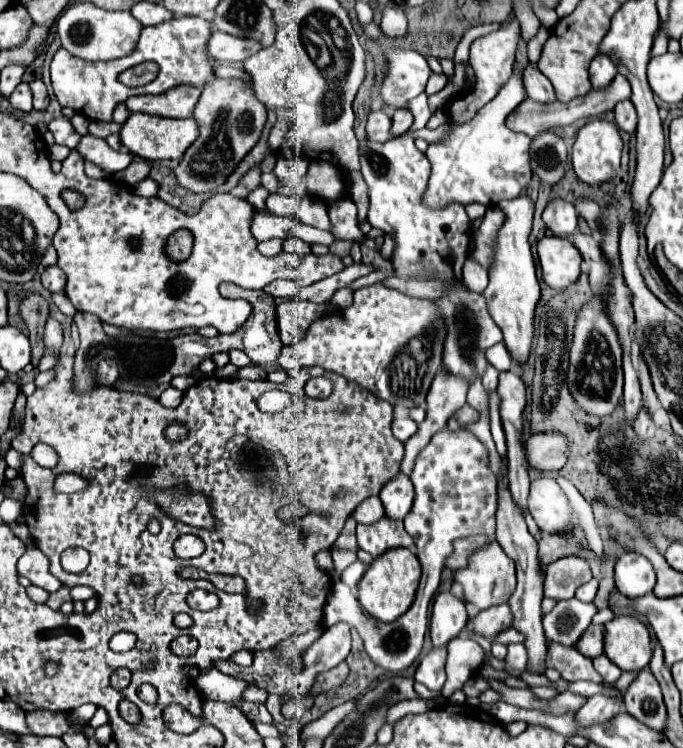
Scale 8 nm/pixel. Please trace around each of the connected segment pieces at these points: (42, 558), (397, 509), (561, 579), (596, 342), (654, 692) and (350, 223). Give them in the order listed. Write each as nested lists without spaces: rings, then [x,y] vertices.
[[[27,545],[26,552],[17,562],[17,570],[21,576],[29,578],[35,586],[41,586],[49,592],[55,592],[61,588],[61,582],[49,574],[49,560],[47,556],[35,545]]]
[[[399,474],[395,480],[385,484],[385,488],[379,494],[385,516],[391,520],[405,520],[409,514],[409,508],[413,508],[413,484],[407,476]]]
[[[565,556],[545,568],[545,596],[553,600],[573,598],[575,590],[591,580],[589,564],[579,556]]]
[[[595,296],[577,312],[565,382],[577,406],[587,414],[609,416],[619,406],[623,388],[621,344],[617,340],[617,330],[609,324],[609,316],[605,316],[605,304],[601,304]]]
[[[643,668],[635,682],[623,694],[625,710],[637,718],[641,724],[655,732],[665,732],[667,728],[667,708],[659,682],[649,668]]]
[[[337,200],[329,206],[329,218],[333,224],[335,238],[341,240],[363,240],[365,234],[357,222],[357,208],[353,200]]]

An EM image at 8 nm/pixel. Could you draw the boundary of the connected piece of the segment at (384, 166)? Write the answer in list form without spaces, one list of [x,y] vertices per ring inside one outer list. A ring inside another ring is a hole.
[[[409,132],[403,136],[397,136],[389,142],[363,140],[359,146],[361,146],[361,174],[367,182],[369,200],[371,200],[367,220],[373,228],[379,228],[383,234],[389,234],[395,240],[395,250],[393,250],[391,262],[393,262],[393,270],[395,270],[397,278],[419,280],[419,274],[433,272],[433,278],[429,278],[429,280],[435,280],[445,288],[445,294],[441,298],[431,300],[437,306],[441,320],[445,324],[445,330],[447,330],[441,370],[463,378],[467,384],[473,384],[475,378],[481,378],[485,374],[485,368],[489,364],[485,358],[487,348],[501,342],[503,336],[501,336],[501,328],[497,328],[497,324],[493,324],[493,318],[489,316],[485,296],[481,292],[473,292],[465,286],[463,276],[461,276],[461,260],[457,262],[457,242],[459,242],[461,234],[471,232],[471,220],[469,220],[465,208],[459,204],[451,204],[449,208],[437,210],[437,212],[429,210],[421,204],[421,192],[427,186],[427,180],[431,174],[431,164],[427,160],[427,156],[415,148],[415,138]]]

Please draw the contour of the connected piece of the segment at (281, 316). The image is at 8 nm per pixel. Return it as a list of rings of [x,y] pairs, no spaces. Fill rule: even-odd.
[[[285,300],[277,306],[277,330],[281,336],[281,342],[285,346],[295,344],[305,332],[309,330],[309,324],[313,320],[321,318],[325,312],[333,310],[333,304],[309,304],[303,300]]]

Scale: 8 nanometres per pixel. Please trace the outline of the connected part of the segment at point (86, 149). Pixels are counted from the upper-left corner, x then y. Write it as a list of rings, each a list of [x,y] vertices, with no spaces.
[[[85,134],[81,138],[77,150],[81,152],[85,160],[91,160],[101,170],[105,170],[109,176],[125,170],[133,162],[133,156],[129,152],[117,152],[103,138],[95,138],[91,134]]]

